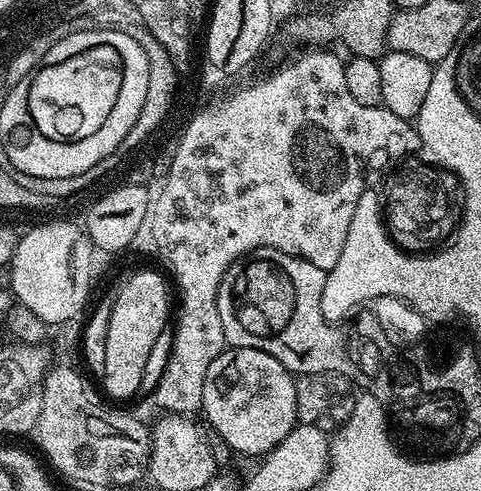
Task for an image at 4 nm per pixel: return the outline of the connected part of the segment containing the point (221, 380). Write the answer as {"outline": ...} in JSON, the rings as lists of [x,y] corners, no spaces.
{"outline":[[[231,347],[223,350],[205,373],[201,411],[211,422],[210,430],[219,435],[232,452],[263,457],[279,446],[279,442],[297,426],[295,401],[295,379],[283,368],[281,361],[277,361],[277,357],[269,357],[269,353],[257,349]]]}

